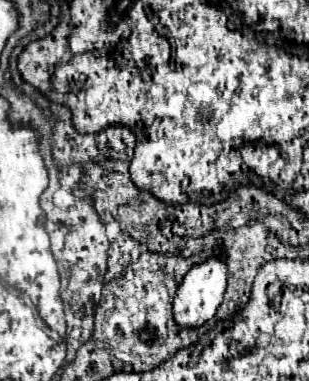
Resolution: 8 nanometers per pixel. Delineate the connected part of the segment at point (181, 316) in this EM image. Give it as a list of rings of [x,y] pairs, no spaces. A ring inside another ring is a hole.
[[[221,256],[209,258],[207,262],[193,266],[187,272],[187,276],[183,278],[183,282],[179,284],[175,300],[173,300],[175,324],[181,328],[197,328],[197,326],[203,326],[205,322],[209,322],[215,316],[219,304],[223,302],[225,284],[227,284],[227,266]]]

